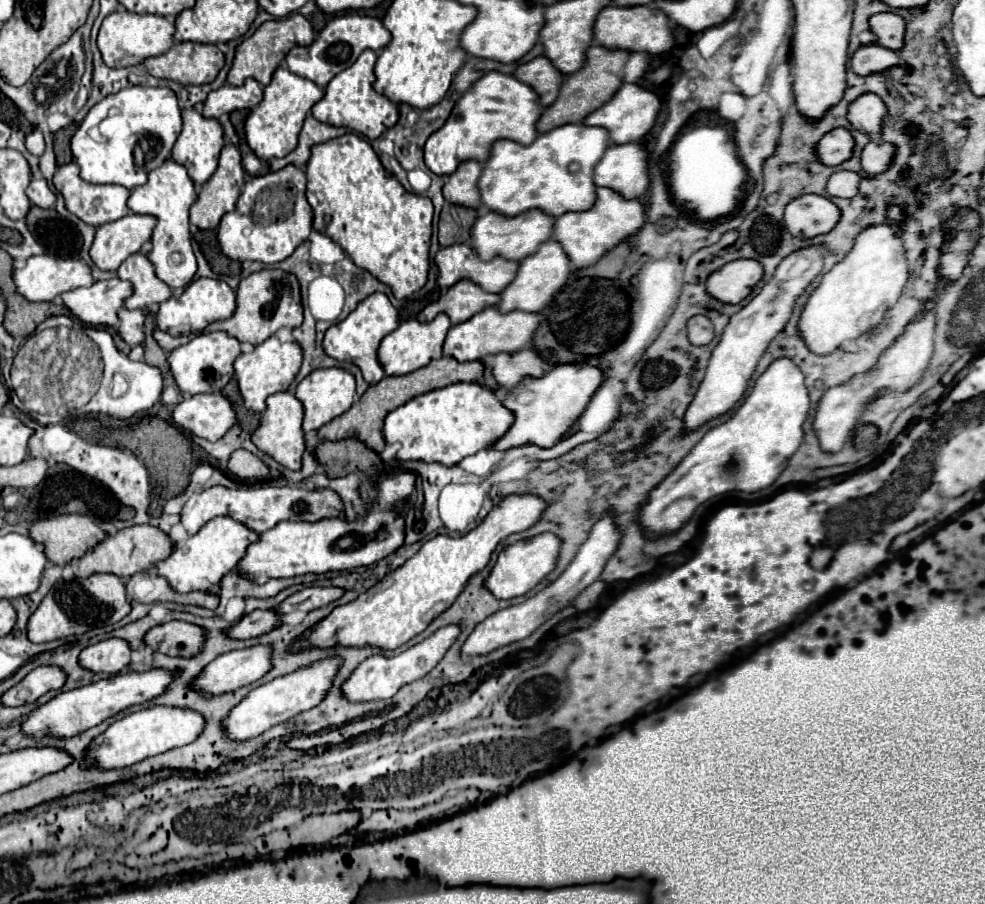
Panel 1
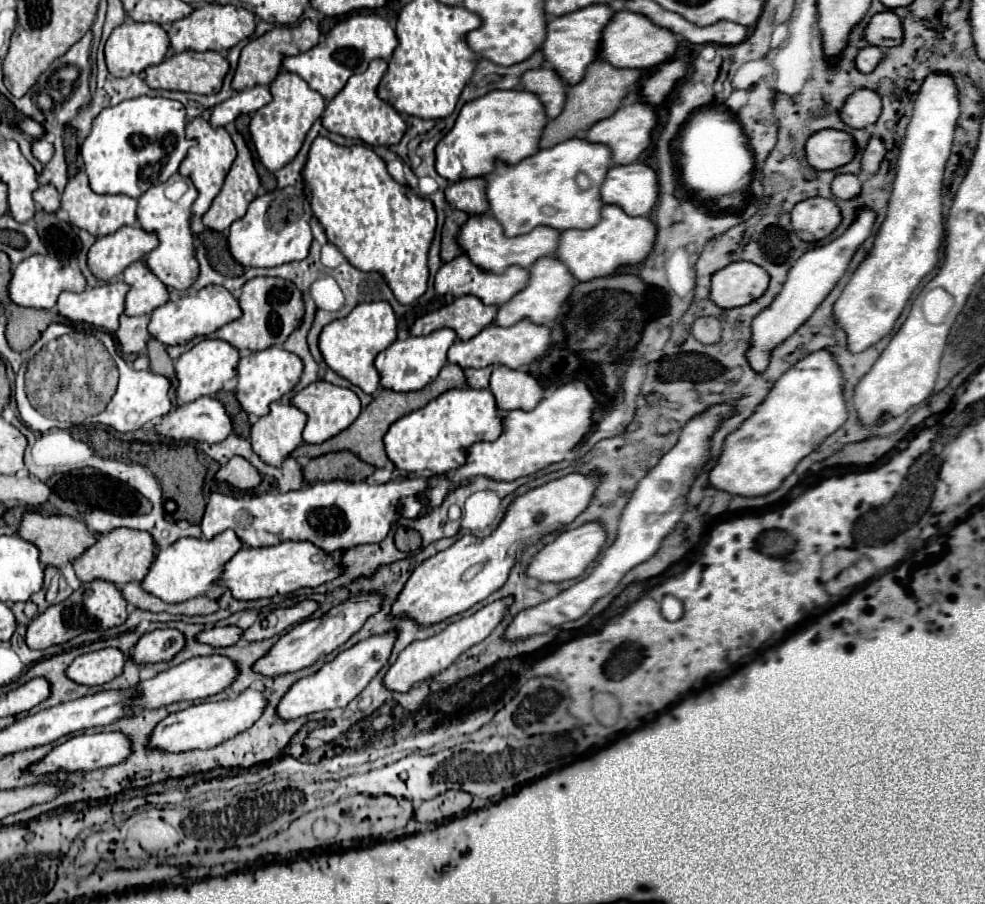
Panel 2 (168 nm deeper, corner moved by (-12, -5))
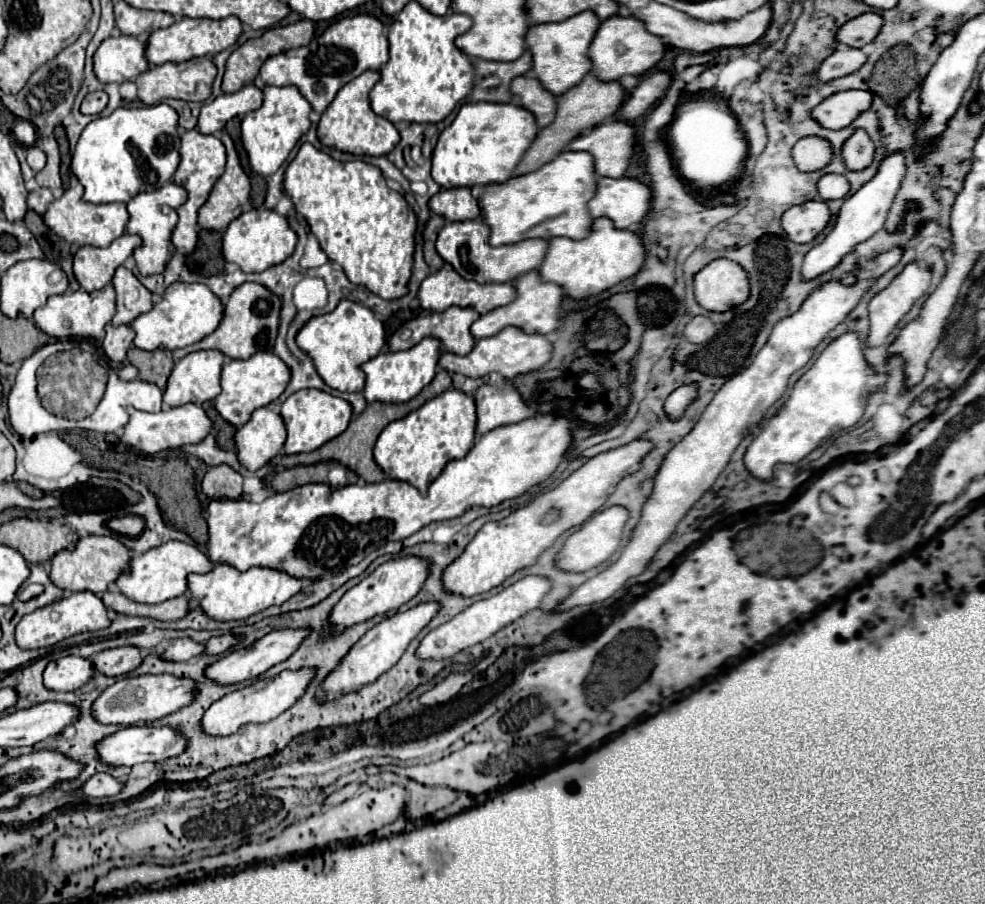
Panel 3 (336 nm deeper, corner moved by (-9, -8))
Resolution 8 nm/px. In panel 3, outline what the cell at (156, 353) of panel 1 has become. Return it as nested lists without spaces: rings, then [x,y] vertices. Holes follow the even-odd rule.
[[[129,348],[127,360],[137,366],[139,378],[151,384],[157,384],[161,390],[167,386],[167,378],[173,368],[173,358],[169,350],[157,350],[157,352],[145,352],[139,348]]]

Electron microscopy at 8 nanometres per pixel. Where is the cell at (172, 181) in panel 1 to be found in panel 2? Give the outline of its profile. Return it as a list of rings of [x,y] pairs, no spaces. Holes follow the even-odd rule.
[[[176,173],[170,182],[162,183],[148,189],[140,199],[138,199],[138,223],[146,231],[156,231],[158,233],[158,247],[148,253],[148,265],[154,271],[154,275],[166,285],[174,287],[178,291],[186,291],[192,287],[196,281],[196,273],[200,271],[200,265],[194,255],[194,237],[192,237],[192,203],[198,197],[198,189],[194,183],[180,173]],[[184,181],[188,185],[188,191],[180,198],[169,197],[165,194],[165,188],[175,182]]]

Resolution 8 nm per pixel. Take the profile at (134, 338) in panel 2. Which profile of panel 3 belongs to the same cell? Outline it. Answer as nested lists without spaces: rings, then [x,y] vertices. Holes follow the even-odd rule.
[[[107,324],[105,326],[105,338],[101,342],[101,348],[105,352],[105,356],[113,362],[123,362],[125,356],[127,356],[127,350],[131,348],[133,344],[133,330],[131,326],[111,326]]]

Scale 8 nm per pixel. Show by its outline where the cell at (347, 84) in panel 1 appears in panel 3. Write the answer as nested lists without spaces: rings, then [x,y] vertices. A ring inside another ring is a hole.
[[[367,70],[355,80],[347,82],[337,92],[335,100],[329,104],[329,108],[325,110],[317,126],[317,138],[321,140],[323,146],[337,148],[341,152],[349,152],[355,156],[367,156],[367,154],[385,156],[395,148],[395,144],[399,142],[397,128],[389,120],[377,116],[369,106],[369,92],[377,84],[377,80],[379,80],[379,74],[373,70]]]

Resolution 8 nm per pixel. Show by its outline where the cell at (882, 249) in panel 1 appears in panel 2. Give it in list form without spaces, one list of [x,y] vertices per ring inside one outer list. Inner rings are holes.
[[[926,77],[916,97],[914,115],[900,149],[886,219],[876,233],[872,249],[860,261],[842,295],[834,303],[832,317],[834,323],[846,333],[846,347],[850,353],[868,349],[894,329],[894,323],[904,311],[912,291],[938,263],[938,247],[944,237],[940,191],[958,115],[960,107],[952,77]]]

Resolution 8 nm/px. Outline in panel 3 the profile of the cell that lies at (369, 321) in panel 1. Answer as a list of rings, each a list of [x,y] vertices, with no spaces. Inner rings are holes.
[[[341,300],[333,312],[307,320],[297,332],[295,342],[313,360],[317,374],[329,388],[339,392],[361,392],[365,386],[361,364],[385,350],[385,330],[369,308],[351,300]]]

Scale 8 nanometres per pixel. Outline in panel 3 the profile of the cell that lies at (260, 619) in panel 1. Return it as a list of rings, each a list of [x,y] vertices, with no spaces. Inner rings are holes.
[[[179,638],[171,646],[167,646],[159,656],[161,660],[169,660],[169,662],[185,662],[193,656],[199,656],[203,650],[205,650],[203,644],[197,644],[189,638]]]

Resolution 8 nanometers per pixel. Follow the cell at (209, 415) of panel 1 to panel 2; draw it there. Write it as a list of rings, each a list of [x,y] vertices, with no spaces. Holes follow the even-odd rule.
[[[200,397],[170,411],[156,425],[156,431],[176,441],[220,443],[234,429],[224,405],[214,397]]]

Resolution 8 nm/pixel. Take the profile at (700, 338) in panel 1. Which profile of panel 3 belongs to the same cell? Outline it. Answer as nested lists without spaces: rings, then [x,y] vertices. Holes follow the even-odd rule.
[[[695,316],[685,326],[685,338],[689,342],[695,342],[695,344],[709,342],[715,334],[717,334],[717,328],[715,328],[715,324],[707,316]]]

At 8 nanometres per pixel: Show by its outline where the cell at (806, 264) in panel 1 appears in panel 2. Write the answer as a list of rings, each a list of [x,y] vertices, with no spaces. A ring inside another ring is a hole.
[[[862,209],[858,213],[858,219],[848,227],[848,231],[844,235],[840,235],[838,239],[834,239],[828,245],[806,251],[794,263],[794,267],[788,271],[788,279],[786,279],[782,291],[776,295],[772,305],[766,307],[762,313],[758,313],[752,319],[752,335],[750,335],[752,341],[750,341],[750,347],[748,347],[748,353],[746,353],[748,365],[750,365],[752,371],[762,373],[768,367],[772,351],[776,349],[776,345],[782,345],[798,327],[802,327],[810,319],[810,315],[816,311],[816,307],[828,297],[832,287],[838,283],[838,279],[848,269],[848,263],[850,263],[852,255],[856,253],[856,249],[872,233],[874,217],[876,215],[872,211]]]

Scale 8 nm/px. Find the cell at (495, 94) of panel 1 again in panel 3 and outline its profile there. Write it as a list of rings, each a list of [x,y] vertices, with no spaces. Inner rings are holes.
[[[495,102],[463,104],[455,120],[439,134],[433,150],[433,180],[441,188],[503,184],[513,176],[521,156],[535,140],[537,130],[533,114],[521,106]]]

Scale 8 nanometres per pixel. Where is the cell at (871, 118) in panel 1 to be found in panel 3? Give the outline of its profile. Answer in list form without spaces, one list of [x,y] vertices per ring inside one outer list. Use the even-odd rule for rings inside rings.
[[[865,90],[835,92],[833,96],[827,96],[821,104],[817,104],[811,116],[823,128],[839,130],[849,126],[861,112],[865,112],[871,106],[871,100],[873,96]]]

